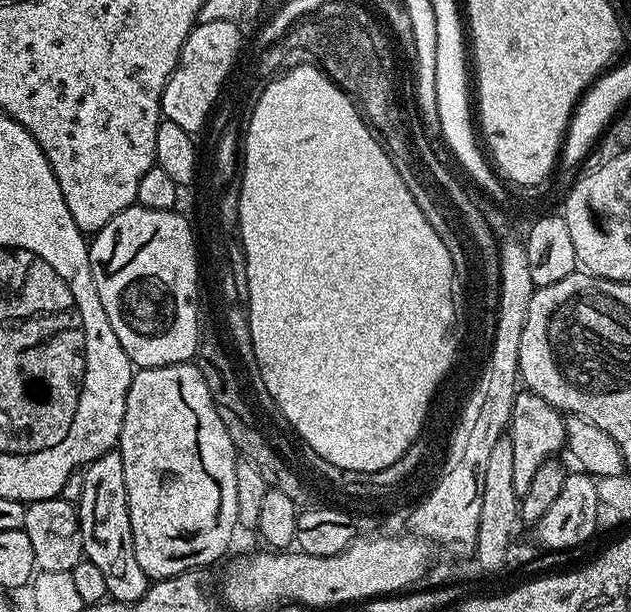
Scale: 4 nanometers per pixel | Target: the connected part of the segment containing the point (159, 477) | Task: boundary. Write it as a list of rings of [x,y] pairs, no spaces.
[[[199,364],[137,368],[133,372],[126,395],[118,451],[122,455],[122,471],[126,475],[130,527],[136,535],[134,555],[138,559],[138,567],[142,567],[149,579],[159,579],[176,577],[179,573],[214,564],[227,551],[240,524],[236,474],[238,454]]]

